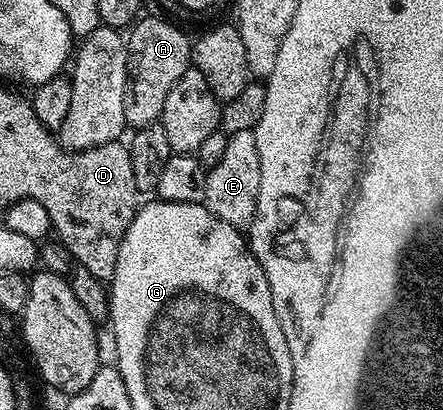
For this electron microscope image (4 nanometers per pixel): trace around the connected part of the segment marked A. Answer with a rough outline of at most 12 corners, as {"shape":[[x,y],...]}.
{"shape":[[161,17],[127,33],[123,115],[133,131],[160,122],[191,67],[193,41]]}

